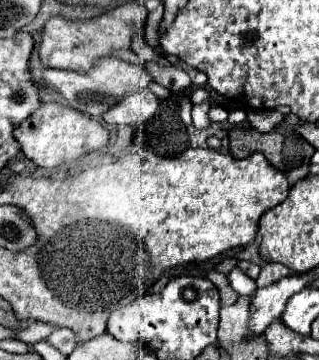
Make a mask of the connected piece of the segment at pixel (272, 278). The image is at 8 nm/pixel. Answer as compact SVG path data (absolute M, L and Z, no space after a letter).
M267 263L261 267L261 273L255 279L255 283L257 283L257 287L265 287L265 285L271 285L289 275L301 275L301 273L293 273L291 269L287 269L285 265L279 265L279 263Z

